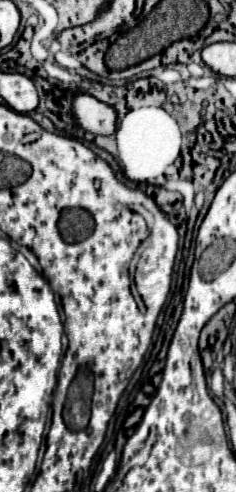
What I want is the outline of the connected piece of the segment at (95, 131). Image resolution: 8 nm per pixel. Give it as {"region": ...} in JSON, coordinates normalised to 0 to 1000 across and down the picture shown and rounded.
{"region":[[[347,185],[314,193],[305,226],[322,254],[390,274],[483,274],[483,266],[500,262],[492,222]]]}

